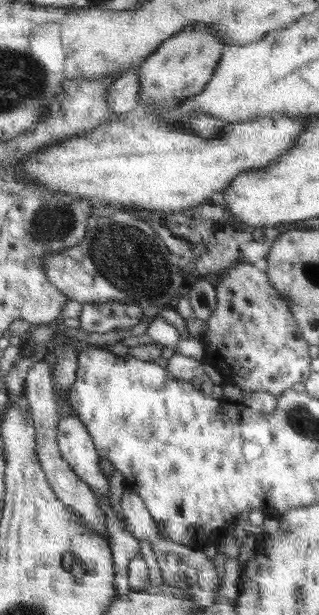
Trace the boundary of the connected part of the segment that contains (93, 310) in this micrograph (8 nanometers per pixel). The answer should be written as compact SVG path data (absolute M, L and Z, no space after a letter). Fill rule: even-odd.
M118 301L108 304L82 304L79 314L81 331L85 333L107 333L116 329L131 329L141 321L142 308Z

